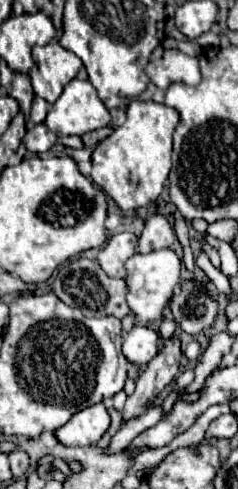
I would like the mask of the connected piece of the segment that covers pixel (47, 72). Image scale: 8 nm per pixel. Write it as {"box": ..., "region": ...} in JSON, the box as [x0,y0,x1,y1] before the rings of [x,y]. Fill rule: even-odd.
{"box":[29,42,83,102],"region":[[[59,42],[35,46],[33,62],[35,64],[29,70],[33,90],[47,102],[55,102],[61,96],[63,86],[73,80],[83,66],[83,62],[73,52],[65,50]]]}

